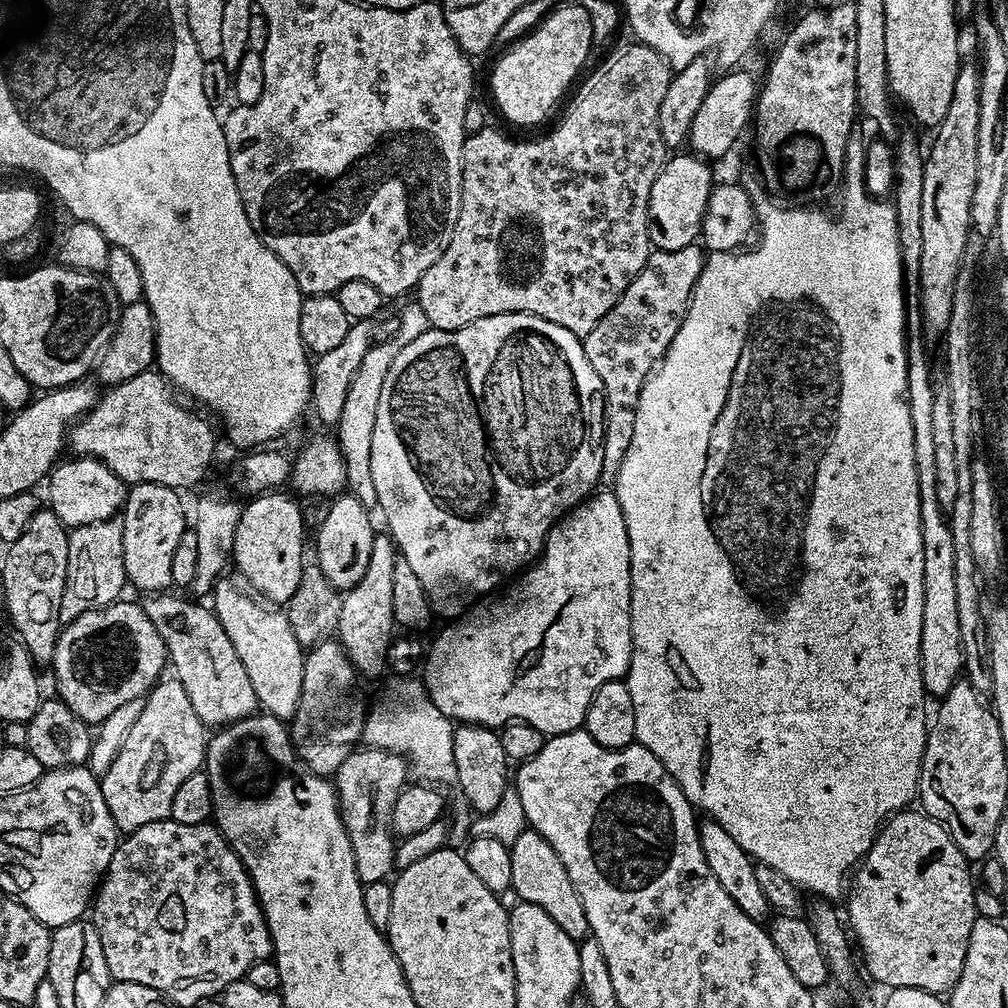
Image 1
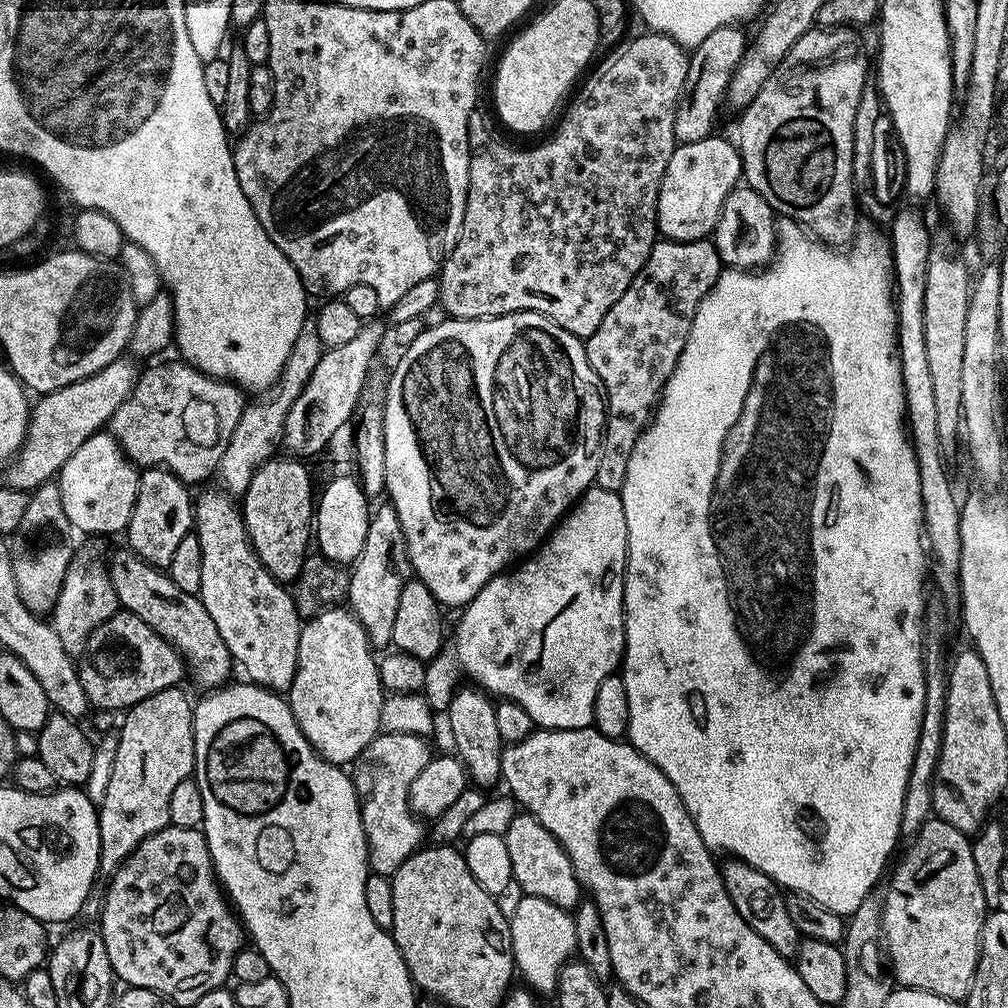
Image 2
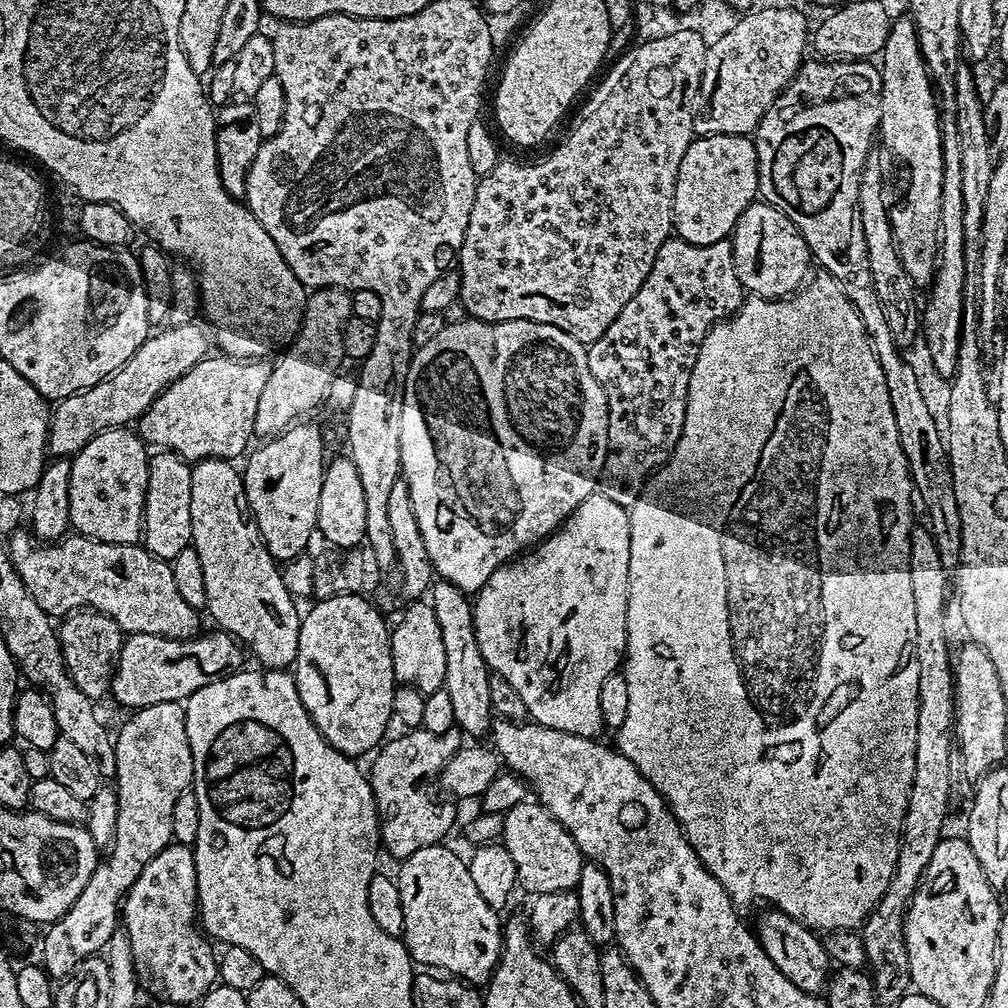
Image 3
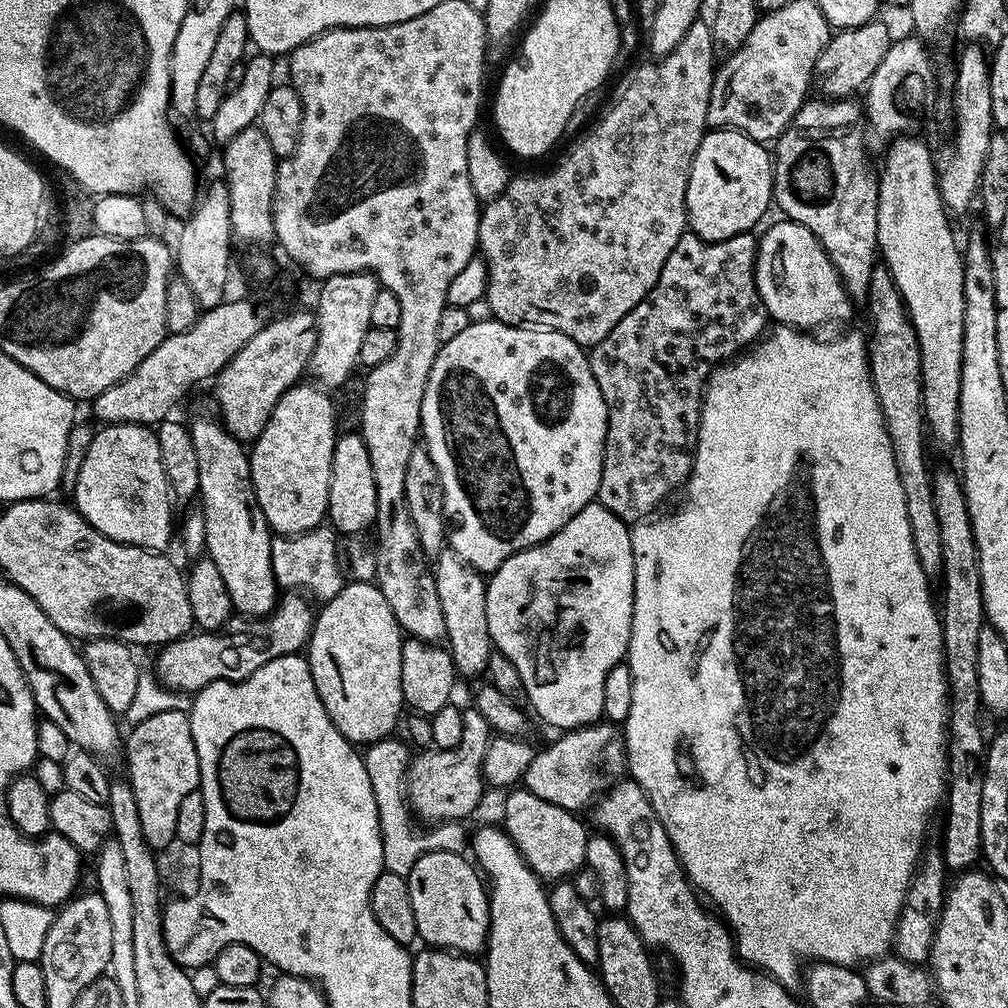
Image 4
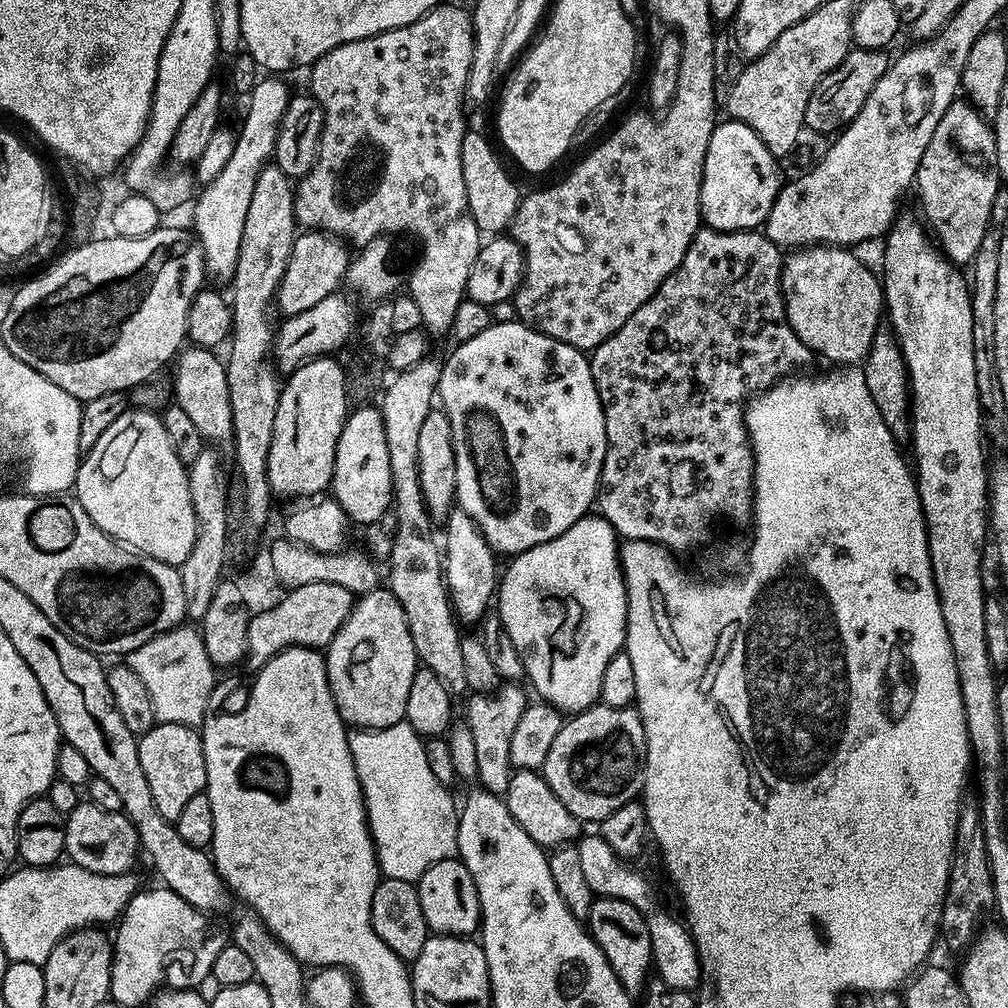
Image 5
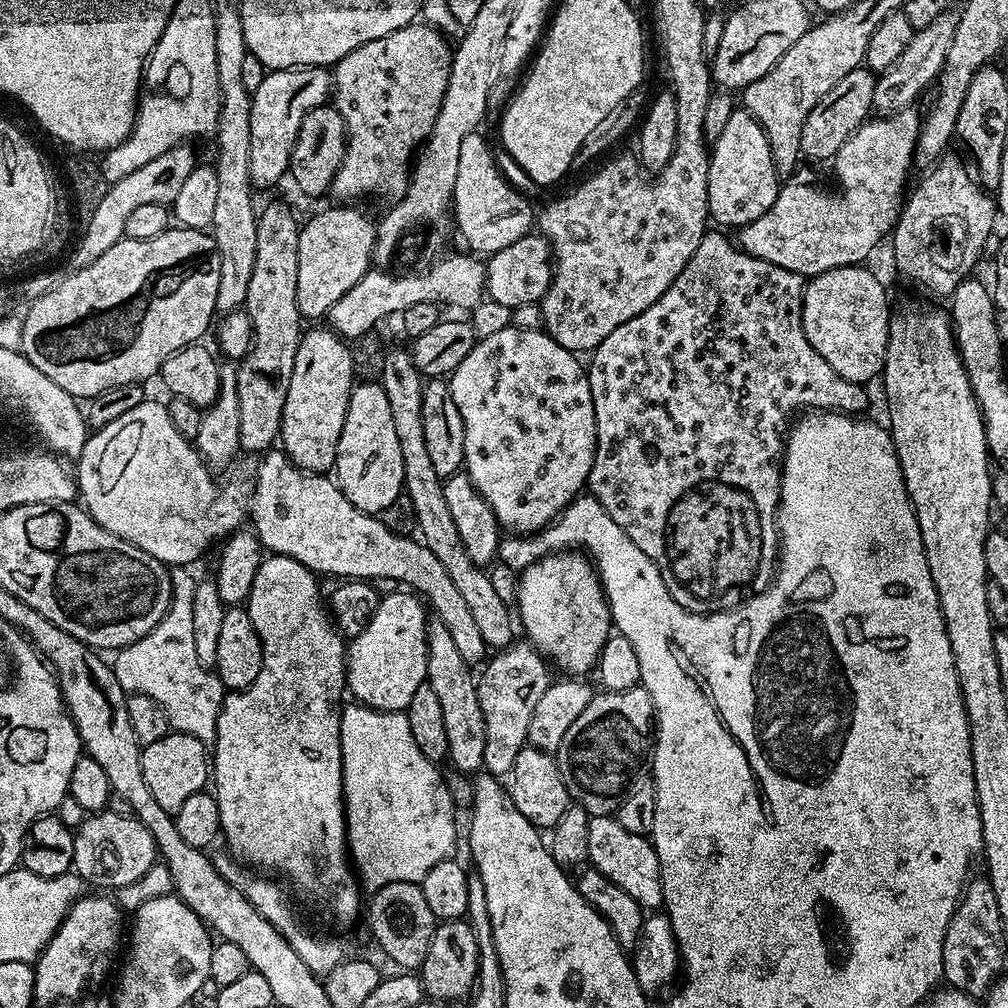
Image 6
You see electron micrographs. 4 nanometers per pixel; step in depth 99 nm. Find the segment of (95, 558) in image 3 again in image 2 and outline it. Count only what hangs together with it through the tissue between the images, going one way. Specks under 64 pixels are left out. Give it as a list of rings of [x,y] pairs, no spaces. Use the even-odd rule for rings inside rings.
[[[131,550],[123,551],[118,553],[113,560],[111,557],[110,560],[110,575],[117,601],[127,611],[142,618],[142,622],[146,622],[163,640],[168,641],[180,653],[180,659],[184,661],[190,676],[193,676],[204,687],[204,690],[216,690],[227,685],[230,680],[228,675],[231,674],[232,668],[234,669],[234,661],[232,655],[228,653],[226,642],[222,642],[222,634],[218,634],[218,626],[214,622],[214,618],[210,618],[210,614],[206,614],[206,606],[200,601],[199,595],[191,596],[178,590],[178,586],[174,586],[167,571],[154,568],[151,564],[145,564]]]

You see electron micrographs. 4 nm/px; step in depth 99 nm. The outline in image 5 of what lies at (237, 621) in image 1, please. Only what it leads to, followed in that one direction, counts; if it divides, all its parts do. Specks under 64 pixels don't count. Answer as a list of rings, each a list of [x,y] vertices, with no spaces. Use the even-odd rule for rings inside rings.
[[[188,346],[175,357],[176,369],[172,372],[172,392],[174,403],[182,406],[182,410],[194,421],[194,427],[198,434],[202,434],[205,441],[220,446],[220,443],[232,439],[232,415],[230,414],[230,382],[228,381],[228,370],[223,359],[216,357],[217,353],[211,348],[198,348]]]

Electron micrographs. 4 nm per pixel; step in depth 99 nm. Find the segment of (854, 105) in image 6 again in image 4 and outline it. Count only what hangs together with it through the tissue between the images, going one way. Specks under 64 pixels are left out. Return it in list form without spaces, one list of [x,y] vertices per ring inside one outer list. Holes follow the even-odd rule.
[[[877,18],[868,24],[857,28],[839,29],[829,39],[828,45],[822,50],[822,54],[816,63],[814,73],[814,88],[821,97],[829,100],[843,100],[857,95],[867,85],[868,80],[878,70],[882,58],[886,58],[886,50],[890,50],[894,39],[893,33],[888,33],[888,28]]]

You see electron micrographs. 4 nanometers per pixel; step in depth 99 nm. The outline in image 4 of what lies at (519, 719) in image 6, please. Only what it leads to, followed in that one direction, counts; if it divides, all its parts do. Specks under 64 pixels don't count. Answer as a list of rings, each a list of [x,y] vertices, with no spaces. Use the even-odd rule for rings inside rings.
[[[475,706],[469,707],[468,712],[463,713],[463,718],[462,738],[458,746],[432,746],[427,750],[417,751],[411,757],[406,773],[406,795],[415,819],[425,825],[467,821],[467,816],[479,806],[486,791],[484,759],[494,732],[489,728],[486,718],[478,714]]]

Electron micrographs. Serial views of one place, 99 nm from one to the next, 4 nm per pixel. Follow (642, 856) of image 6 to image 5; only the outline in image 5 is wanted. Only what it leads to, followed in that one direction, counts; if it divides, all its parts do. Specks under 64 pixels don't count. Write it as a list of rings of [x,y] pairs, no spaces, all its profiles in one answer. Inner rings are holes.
[[[598,834],[581,835],[576,849],[578,859],[582,861],[586,883],[590,885],[593,897],[622,898],[622,902],[630,902],[630,906],[638,906],[638,910],[646,918],[646,926],[650,930],[650,942],[652,943],[652,966],[658,979],[666,982],[666,986],[673,993],[695,993],[700,980],[702,984],[702,969],[700,955],[696,953],[696,944],[692,941],[692,933],[679,919],[676,921],[660,905],[660,900],[656,897],[651,882],[638,869],[632,868],[636,866],[621,860],[617,852]]]

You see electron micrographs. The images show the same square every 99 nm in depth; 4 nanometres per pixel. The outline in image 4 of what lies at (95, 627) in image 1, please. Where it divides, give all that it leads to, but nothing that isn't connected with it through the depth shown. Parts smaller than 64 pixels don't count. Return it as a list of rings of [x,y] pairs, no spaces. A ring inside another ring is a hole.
[[[284,594],[279,597],[276,607],[266,616],[236,618],[231,621],[227,630],[214,632],[196,630],[191,634],[169,639],[165,643],[168,645],[156,656],[154,675],[164,687],[172,689],[177,694],[195,694],[219,680],[235,682],[250,678],[250,674],[254,674],[254,670],[262,670],[262,666],[266,666],[266,662],[274,662],[274,658],[299,653],[307,645],[309,638],[312,637],[312,624],[314,621],[314,608],[311,608],[308,602],[310,603],[310,600],[307,595]]]

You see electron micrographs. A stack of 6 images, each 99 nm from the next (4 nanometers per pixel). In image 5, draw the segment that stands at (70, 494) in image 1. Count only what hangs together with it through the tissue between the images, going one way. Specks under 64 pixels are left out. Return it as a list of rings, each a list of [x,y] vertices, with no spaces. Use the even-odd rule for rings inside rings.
[[[129,410],[122,413],[122,415],[106,429],[106,434],[102,434],[102,438],[98,438],[98,442],[94,442],[94,446],[80,461],[74,495],[76,501],[82,506],[82,510],[86,510],[86,514],[90,514],[90,518],[96,525],[100,527],[107,536],[111,536],[113,540],[142,553],[144,556],[158,558],[158,562],[166,562],[167,564],[175,564],[178,566],[182,562],[186,562],[186,558],[190,558],[190,550],[194,550],[194,542],[196,541],[196,515],[194,514],[194,506],[192,505],[192,498],[190,496],[190,486],[188,485],[188,468],[180,461],[178,454],[174,450],[174,446],[170,442],[170,438],[166,434],[164,421],[155,411]]]

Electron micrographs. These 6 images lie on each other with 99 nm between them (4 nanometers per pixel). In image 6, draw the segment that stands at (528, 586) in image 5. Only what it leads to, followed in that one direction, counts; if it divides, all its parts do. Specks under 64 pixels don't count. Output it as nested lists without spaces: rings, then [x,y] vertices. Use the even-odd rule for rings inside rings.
[[[565,550],[537,560],[529,568],[521,571],[518,578],[520,578],[520,589],[516,592],[517,605],[515,604],[518,609],[518,624],[523,635],[525,632],[529,636],[525,637],[532,647],[555,667],[557,664],[564,671],[561,673],[591,673],[595,669],[602,646],[614,628],[612,612],[608,608],[608,597],[604,595],[604,587],[600,584],[593,561],[583,551]]]

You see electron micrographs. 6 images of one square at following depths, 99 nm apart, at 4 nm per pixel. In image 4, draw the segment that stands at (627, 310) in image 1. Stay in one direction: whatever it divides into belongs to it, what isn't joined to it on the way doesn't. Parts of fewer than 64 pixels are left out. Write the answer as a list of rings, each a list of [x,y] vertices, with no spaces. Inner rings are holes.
[[[690,230],[685,231],[684,236],[678,238],[678,246],[674,246],[674,250],[670,250],[670,258],[666,258],[666,266],[662,266],[662,274],[658,274],[658,282],[654,282],[650,294],[646,294],[646,298],[642,298],[642,302],[638,302],[638,306],[634,306],[634,310],[630,310],[630,314],[626,314],[626,318],[622,318],[622,322],[618,322],[618,326],[614,326],[614,330],[610,330],[610,334],[606,334],[606,338],[602,338],[602,342],[598,342],[591,349],[590,363],[594,382],[598,382],[598,390],[602,390],[602,398],[606,402],[606,410],[608,411],[602,478],[596,494],[598,503],[606,506],[606,510],[610,510],[610,514],[614,514],[629,526],[635,525],[637,522],[647,521],[655,513],[652,511],[675,488],[680,490],[687,485],[696,450],[696,435],[700,429],[700,405],[704,399],[708,377],[721,364],[731,361],[741,350],[751,349],[765,335],[766,329],[769,327],[770,317],[768,311],[764,309],[764,303],[758,294],[758,286],[756,285],[757,243],[757,237],[752,232],[744,232],[741,236],[735,236],[729,240],[709,242],[700,236],[695,236]]]

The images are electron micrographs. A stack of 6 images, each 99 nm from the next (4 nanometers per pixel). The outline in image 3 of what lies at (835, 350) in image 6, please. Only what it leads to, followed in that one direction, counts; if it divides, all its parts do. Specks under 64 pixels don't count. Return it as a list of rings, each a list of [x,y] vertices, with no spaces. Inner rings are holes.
[[[753,202],[746,206],[732,231],[730,243],[734,258],[734,274],[738,274],[740,287],[745,293],[761,300],[779,300],[793,295],[805,283],[804,275],[808,272],[808,264],[810,265],[810,253],[806,242],[800,229],[794,226],[794,222],[790,222],[790,218],[786,218],[786,214],[782,214],[774,206],[763,202]]]

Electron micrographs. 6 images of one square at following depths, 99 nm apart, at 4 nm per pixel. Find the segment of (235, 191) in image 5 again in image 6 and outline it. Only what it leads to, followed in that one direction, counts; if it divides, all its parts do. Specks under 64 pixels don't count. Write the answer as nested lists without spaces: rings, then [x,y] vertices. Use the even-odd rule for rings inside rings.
[[[281,68],[269,71],[262,86],[251,92],[250,178],[253,189],[268,188],[289,175],[288,163],[302,126],[302,118],[318,106],[329,103],[333,95],[332,73],[323,68]]]

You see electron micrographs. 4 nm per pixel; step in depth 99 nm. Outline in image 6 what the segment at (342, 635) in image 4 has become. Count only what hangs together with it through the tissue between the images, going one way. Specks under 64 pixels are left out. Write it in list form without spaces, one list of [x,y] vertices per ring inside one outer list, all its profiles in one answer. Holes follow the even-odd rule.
[[[401,590],[381,596],[380,605],[362,634],[351,637],[346,648],[346,688],[353,701],[377,708],[379,712],[404,712],[414,698],[414,690],[428,678],[428,621],[429,609],[415,591]]]

